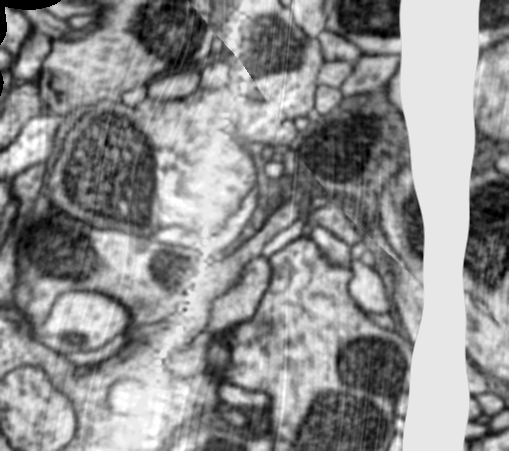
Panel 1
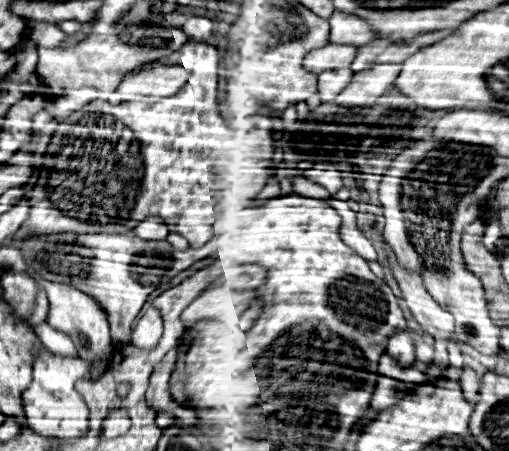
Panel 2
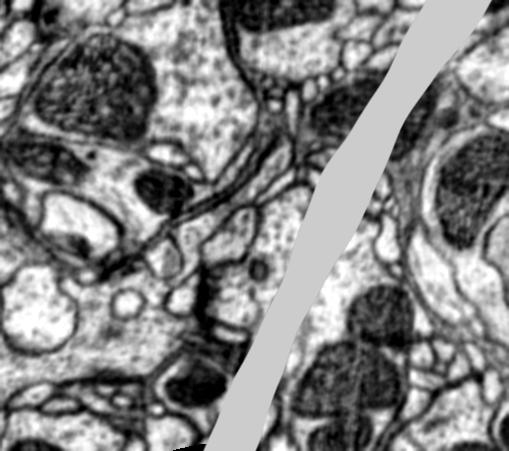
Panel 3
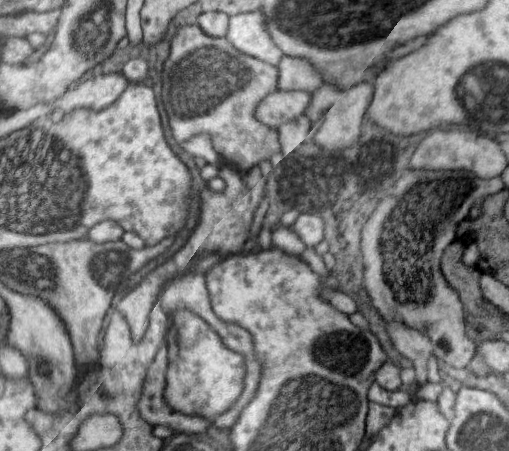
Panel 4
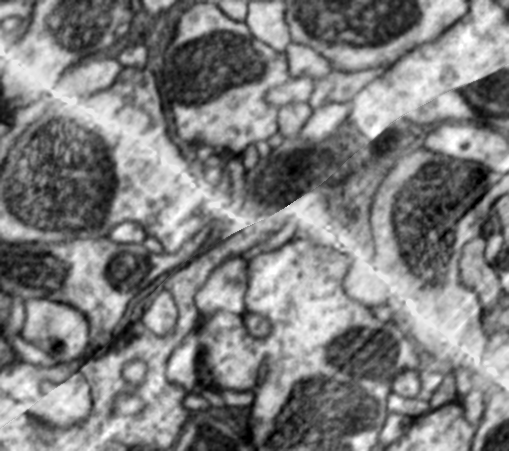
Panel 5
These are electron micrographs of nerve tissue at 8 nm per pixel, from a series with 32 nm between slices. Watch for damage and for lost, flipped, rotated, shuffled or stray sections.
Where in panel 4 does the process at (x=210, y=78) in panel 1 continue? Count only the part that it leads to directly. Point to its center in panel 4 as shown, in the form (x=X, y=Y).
(x=135, y=70)

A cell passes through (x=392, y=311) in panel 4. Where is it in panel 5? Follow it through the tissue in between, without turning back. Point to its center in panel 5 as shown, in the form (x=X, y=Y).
(x=428, y=207)

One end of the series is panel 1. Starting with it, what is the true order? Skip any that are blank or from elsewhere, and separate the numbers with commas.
1, 3, 5, 2, 4

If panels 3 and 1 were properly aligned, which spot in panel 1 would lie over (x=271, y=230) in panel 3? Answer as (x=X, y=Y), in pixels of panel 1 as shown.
(x=278, y=282)

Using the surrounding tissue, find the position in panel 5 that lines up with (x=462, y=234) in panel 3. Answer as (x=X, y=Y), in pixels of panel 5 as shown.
(x=431, y=264)

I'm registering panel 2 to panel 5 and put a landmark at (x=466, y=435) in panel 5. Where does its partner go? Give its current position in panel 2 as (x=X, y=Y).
(x=463, y=411)

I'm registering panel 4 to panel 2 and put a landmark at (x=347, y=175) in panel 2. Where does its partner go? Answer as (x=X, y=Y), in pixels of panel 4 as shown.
(x=327, y=227)

